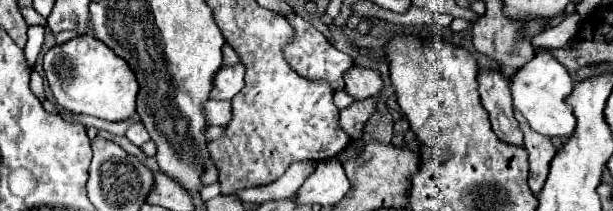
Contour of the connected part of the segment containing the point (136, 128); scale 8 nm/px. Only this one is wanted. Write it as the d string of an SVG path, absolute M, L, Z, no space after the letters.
M133 123L129 129L127 129L127 139L131 139L135 145L143 145L145 141L149 141L149 135L147 135L147 129L143 127L143 123Z

